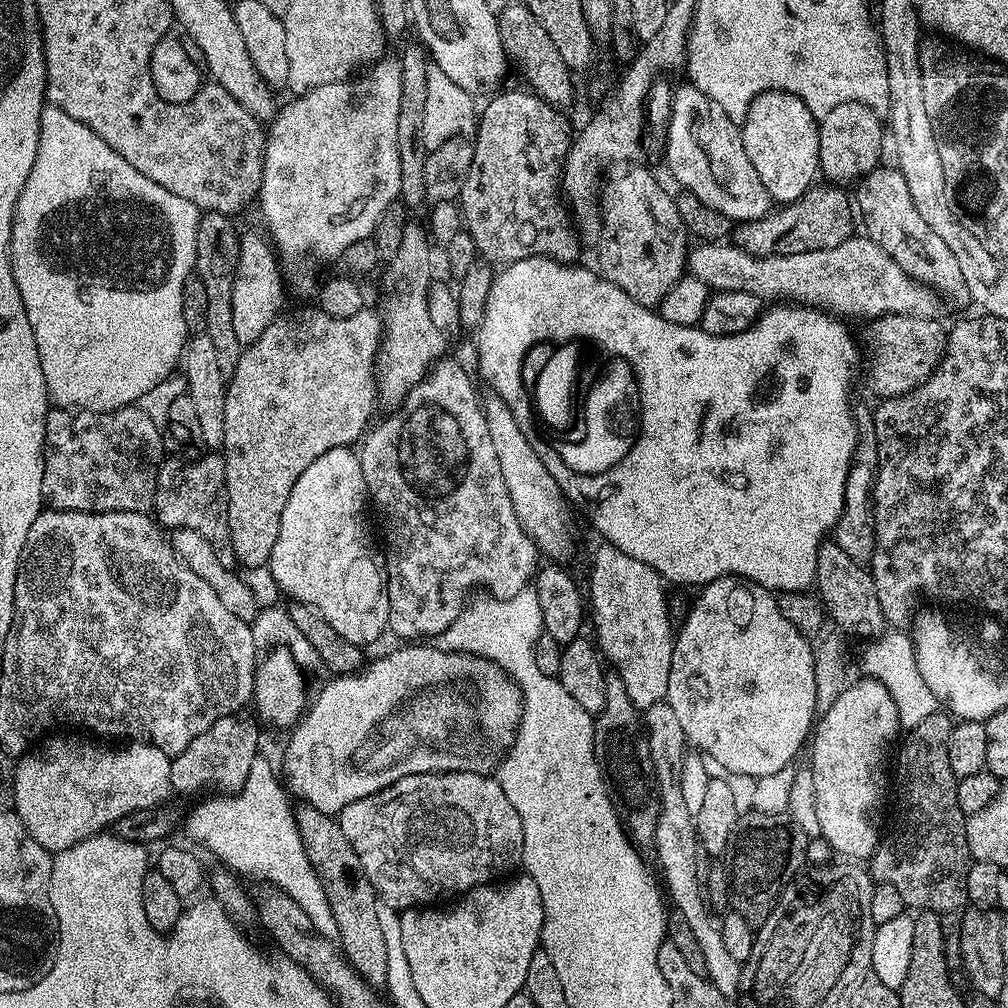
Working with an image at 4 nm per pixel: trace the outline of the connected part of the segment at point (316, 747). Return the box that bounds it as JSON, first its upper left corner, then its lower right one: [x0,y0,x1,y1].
[284,642,524,814]

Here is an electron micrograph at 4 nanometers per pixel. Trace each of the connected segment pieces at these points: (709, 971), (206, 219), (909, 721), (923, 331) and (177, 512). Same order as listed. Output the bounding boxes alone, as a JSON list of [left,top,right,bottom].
[[642,702,742,998],[195,212,242,378],[860,631,938,730],[868,314,948,400],[152,454,237,569]]

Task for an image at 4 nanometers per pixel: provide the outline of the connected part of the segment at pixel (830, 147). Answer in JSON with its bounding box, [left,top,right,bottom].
[818,100,886,186]

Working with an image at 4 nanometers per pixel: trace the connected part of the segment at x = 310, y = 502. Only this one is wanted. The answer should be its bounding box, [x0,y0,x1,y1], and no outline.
[270,447,388,646]

